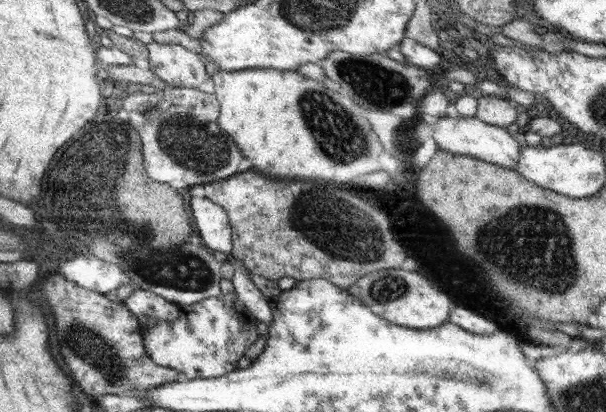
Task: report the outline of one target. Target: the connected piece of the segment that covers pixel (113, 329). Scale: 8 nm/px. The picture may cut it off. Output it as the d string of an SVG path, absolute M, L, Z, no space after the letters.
M54 274L43 286L43 293L56 320L56 332L60 339L60 349L64 361L72 369L72 379L82 387L82 391L90 396L125 395L137 391L146 392L171 382L177 382L179 372L154 362L145 349L143 327L138 318L120 301L112 301L106 294L78 285L62 274Z

